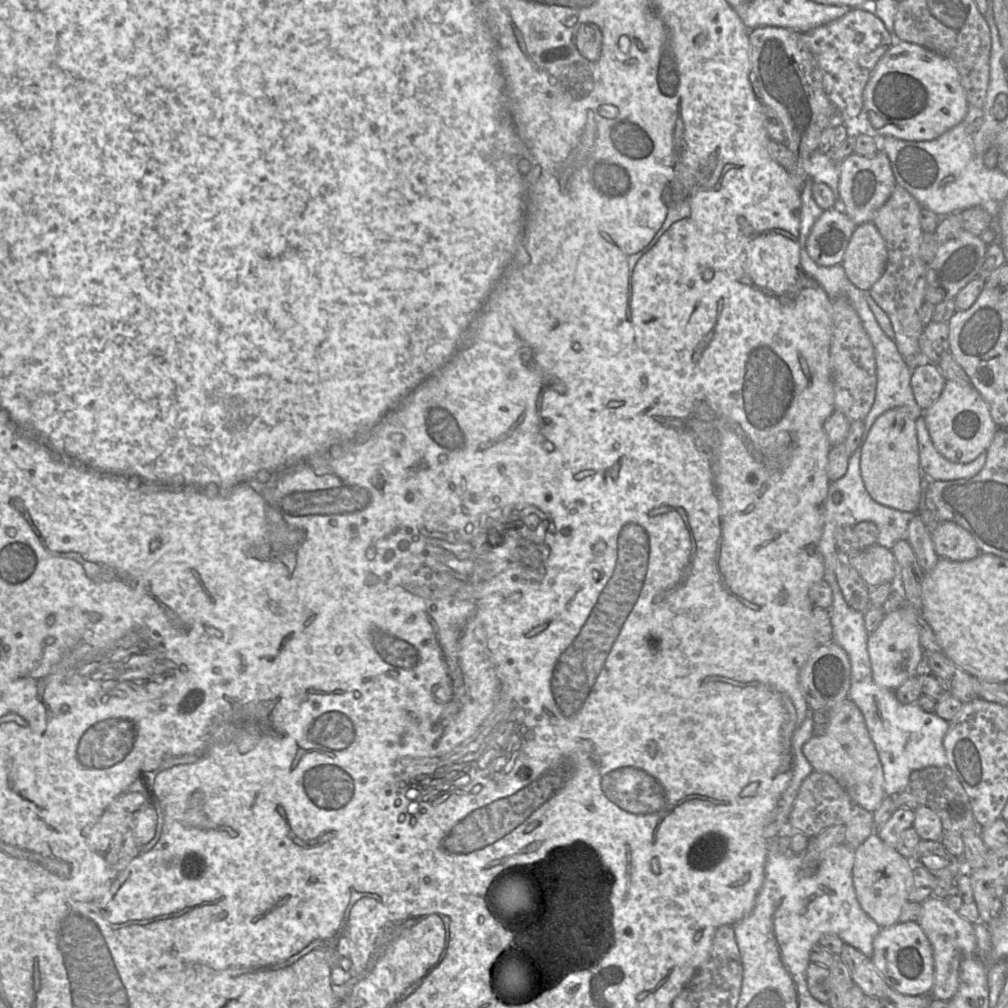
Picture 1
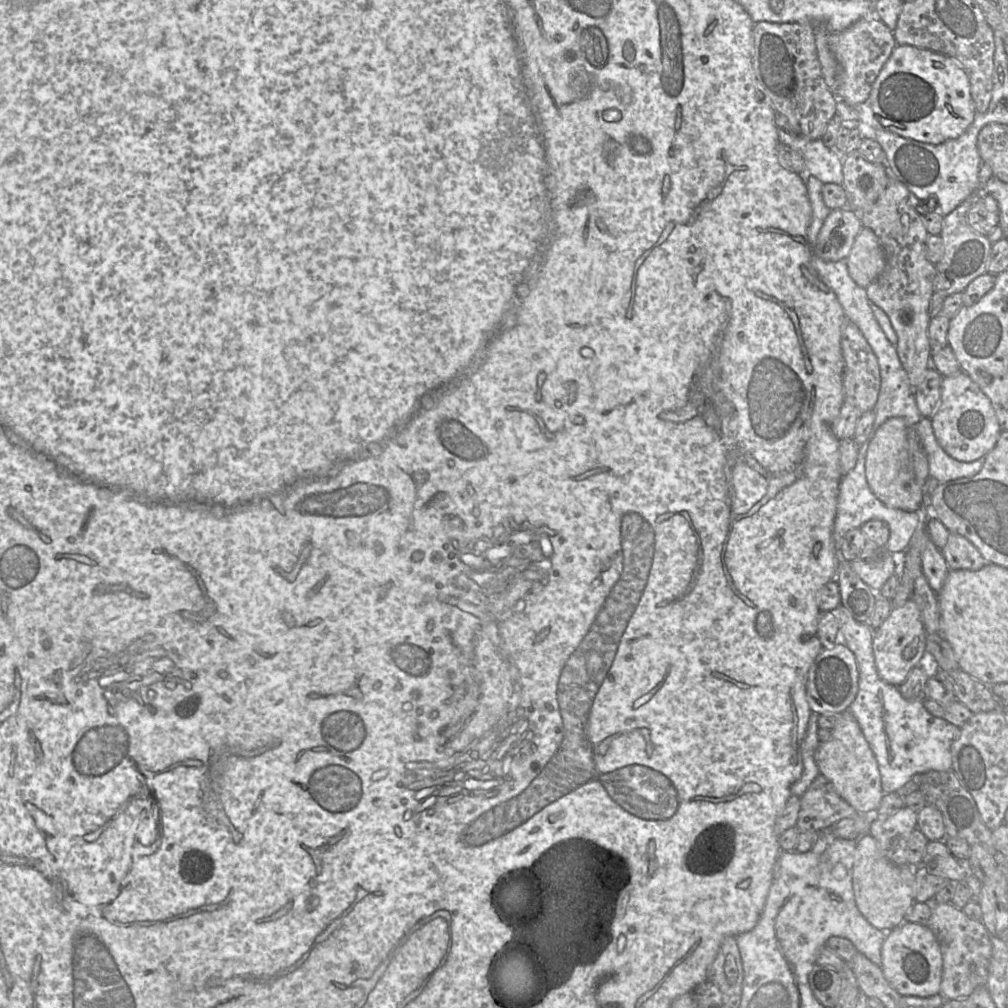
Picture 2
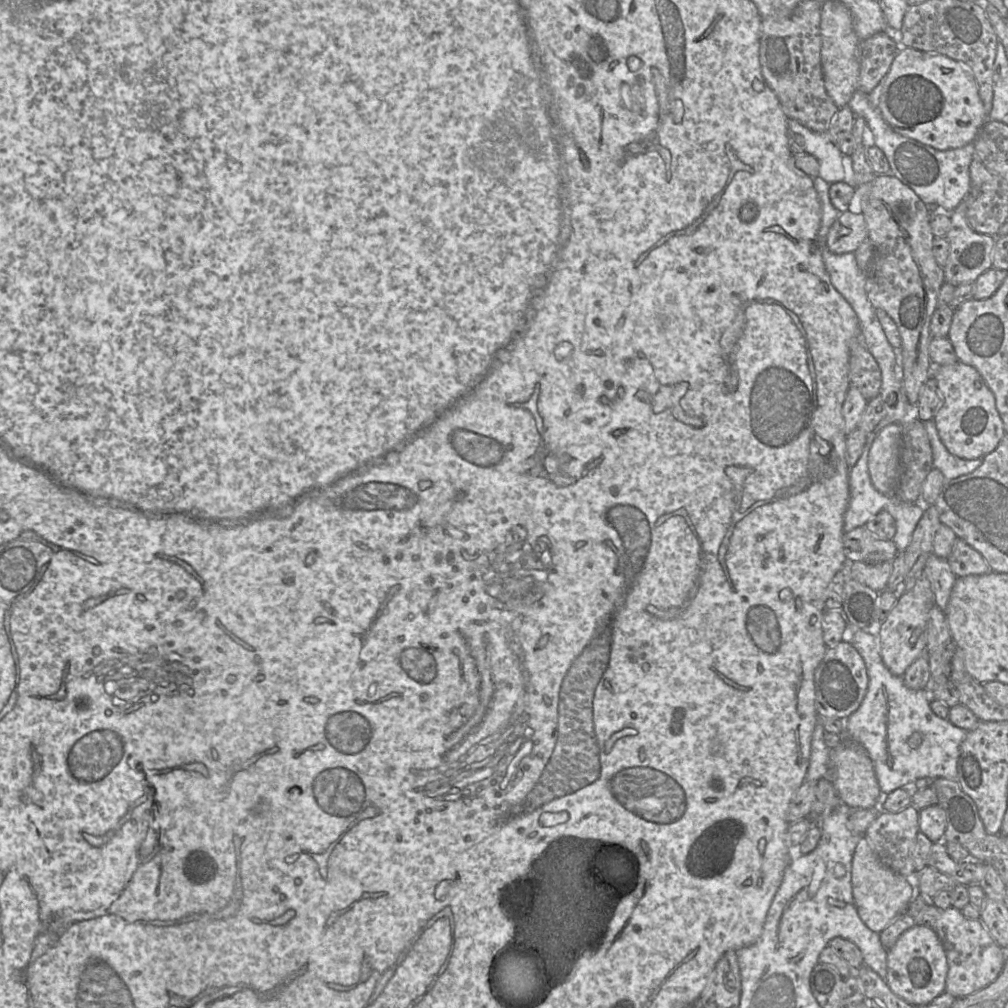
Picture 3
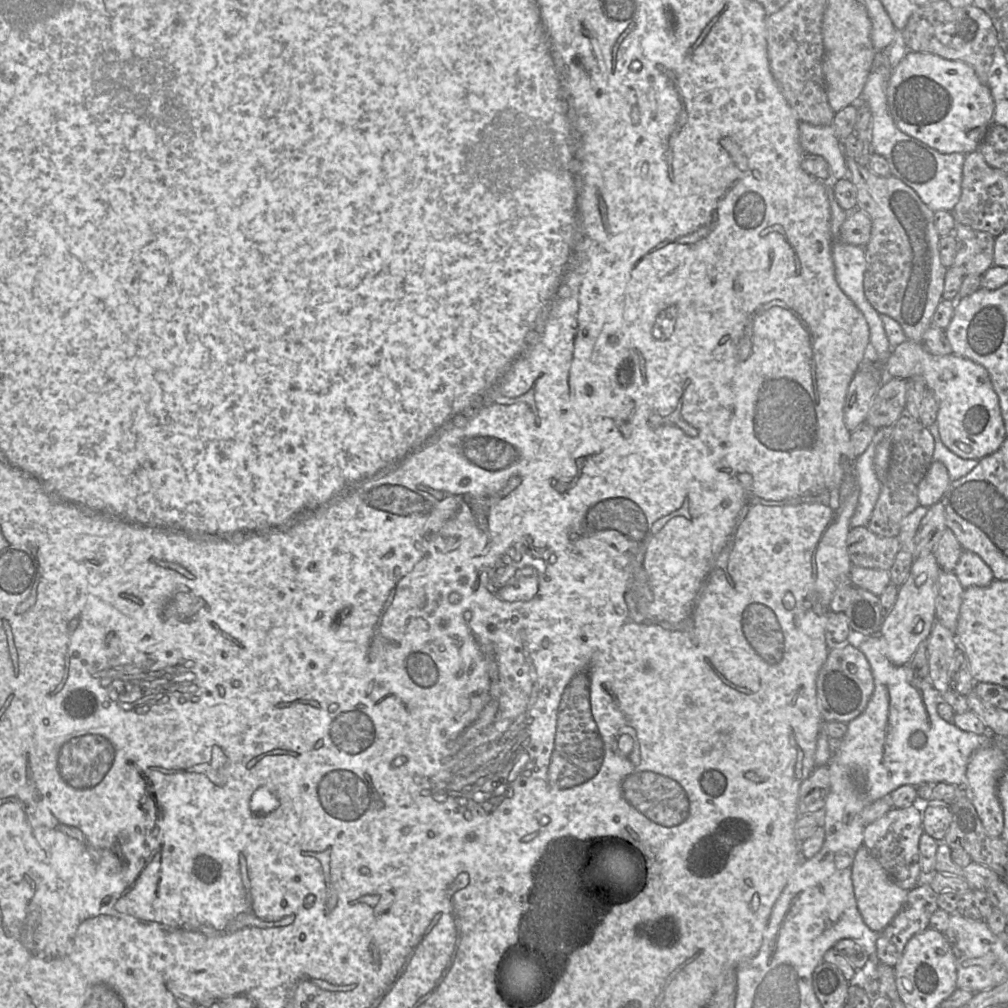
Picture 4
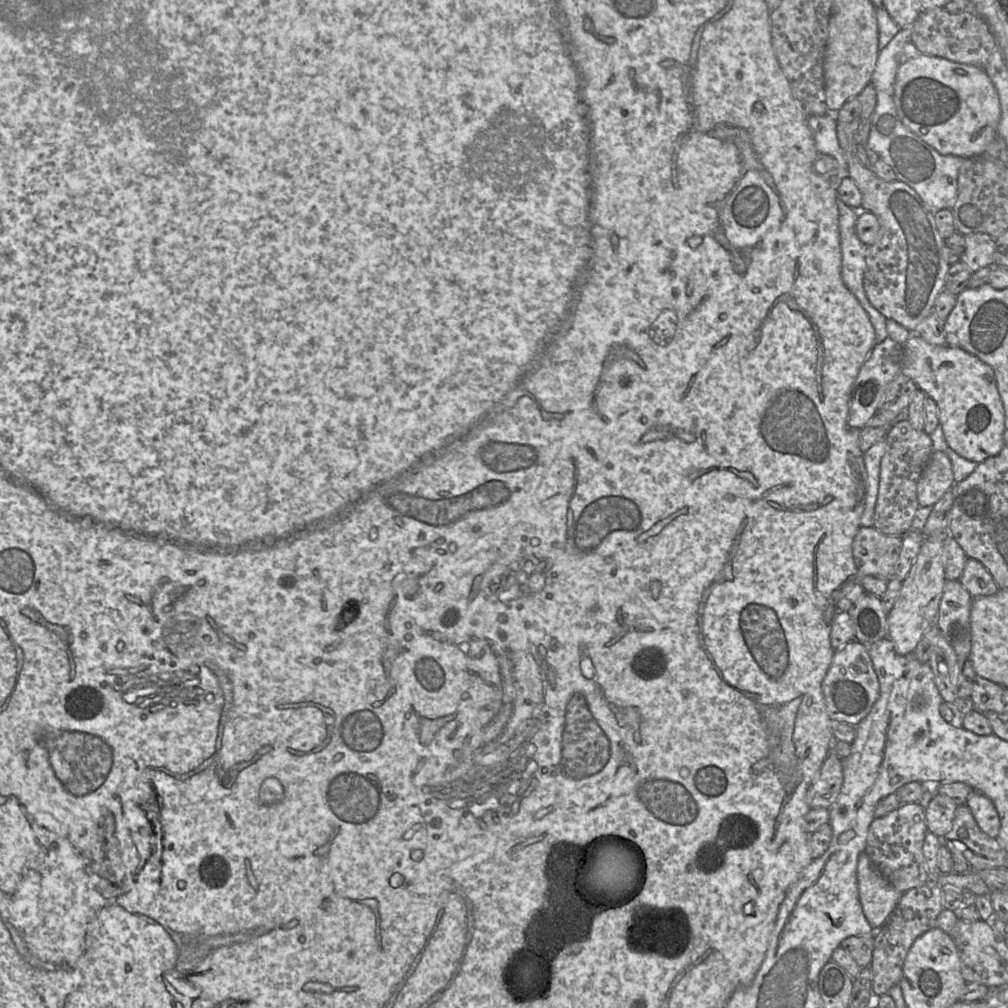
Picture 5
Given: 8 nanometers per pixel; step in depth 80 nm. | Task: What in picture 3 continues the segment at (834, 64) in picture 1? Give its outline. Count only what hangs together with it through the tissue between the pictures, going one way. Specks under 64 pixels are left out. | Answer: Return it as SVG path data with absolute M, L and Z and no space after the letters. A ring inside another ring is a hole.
M885 31L862 40L857 90L869 95L888 72L897 52L896 43Z

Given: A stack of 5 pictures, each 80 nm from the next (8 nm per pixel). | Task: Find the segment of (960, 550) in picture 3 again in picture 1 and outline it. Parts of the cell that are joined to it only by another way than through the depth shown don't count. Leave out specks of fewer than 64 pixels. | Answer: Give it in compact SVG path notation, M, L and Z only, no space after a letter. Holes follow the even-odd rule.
M940 521L931 533L934 549L940 558L950 561L966 561L980 554L973 536L960 525Z

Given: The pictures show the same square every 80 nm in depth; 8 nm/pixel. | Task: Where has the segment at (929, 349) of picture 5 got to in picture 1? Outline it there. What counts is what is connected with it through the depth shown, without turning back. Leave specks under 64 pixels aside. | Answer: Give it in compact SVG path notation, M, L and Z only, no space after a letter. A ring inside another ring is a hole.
M946 380L940 396L922 415L935 449L954 463L969 463L987 451L998 428L988 404L970 383Z

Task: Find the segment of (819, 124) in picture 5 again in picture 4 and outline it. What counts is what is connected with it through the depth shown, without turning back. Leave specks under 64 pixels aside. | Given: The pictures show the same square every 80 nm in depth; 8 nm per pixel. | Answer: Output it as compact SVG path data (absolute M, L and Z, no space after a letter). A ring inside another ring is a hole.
M800 121L798 124L799 143L804 154L822 156L830 167L829 179L846 178L847 165L844 160L841 141L834 134L833 127L815 126Z

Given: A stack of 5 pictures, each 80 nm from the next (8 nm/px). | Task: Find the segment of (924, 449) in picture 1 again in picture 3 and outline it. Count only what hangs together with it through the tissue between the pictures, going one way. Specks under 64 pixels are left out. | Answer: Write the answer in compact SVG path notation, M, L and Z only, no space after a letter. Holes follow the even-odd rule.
M934 420L922 421L932 449L933 467L938 469L946 480L973 472L982 463L982 458L961 459L952 455L942 444Z

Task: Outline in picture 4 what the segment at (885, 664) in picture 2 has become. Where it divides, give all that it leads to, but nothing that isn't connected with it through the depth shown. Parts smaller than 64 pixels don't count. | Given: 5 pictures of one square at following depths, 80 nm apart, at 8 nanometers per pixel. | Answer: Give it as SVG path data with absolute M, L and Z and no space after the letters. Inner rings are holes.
M934 553L915 560L906 581L898 589L892 610L883 619L880 635L885 654L895 666L909 665L919 644L928 638L936 622L937 580L941 570Z

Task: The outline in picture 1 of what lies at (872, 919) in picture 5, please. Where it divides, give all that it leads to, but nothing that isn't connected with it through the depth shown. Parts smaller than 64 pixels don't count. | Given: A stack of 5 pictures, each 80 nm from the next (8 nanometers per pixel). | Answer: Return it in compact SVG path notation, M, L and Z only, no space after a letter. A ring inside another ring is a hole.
M876 833L871 834L855 849L854 854L853 885L862 909L881 928L898 923L912 886L912 862L886 845Z

